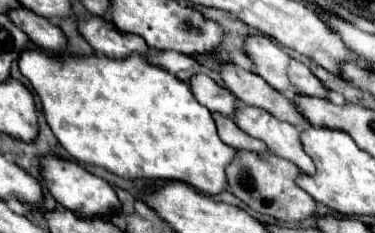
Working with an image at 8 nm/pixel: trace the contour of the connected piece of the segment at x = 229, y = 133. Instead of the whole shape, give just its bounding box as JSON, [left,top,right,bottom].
[212,112,266,152]

